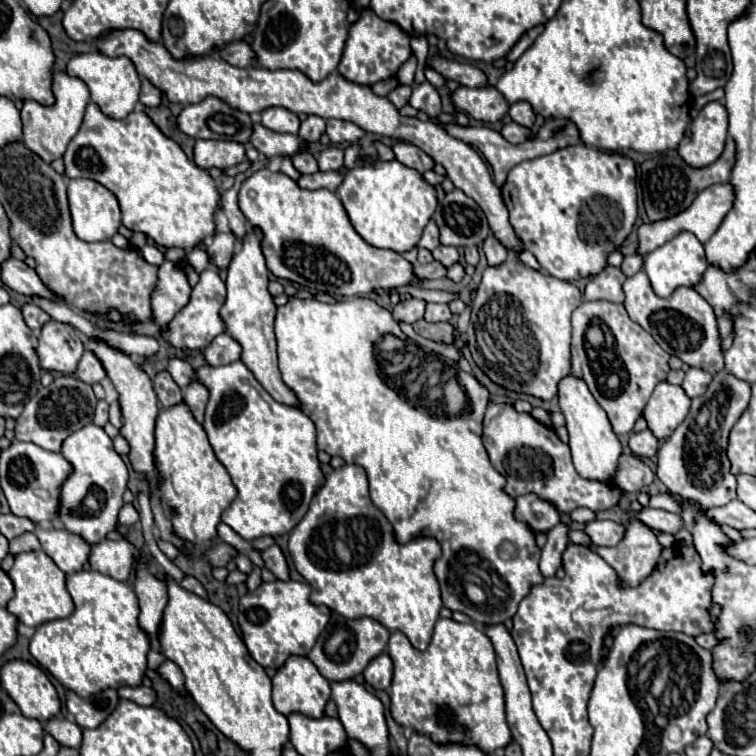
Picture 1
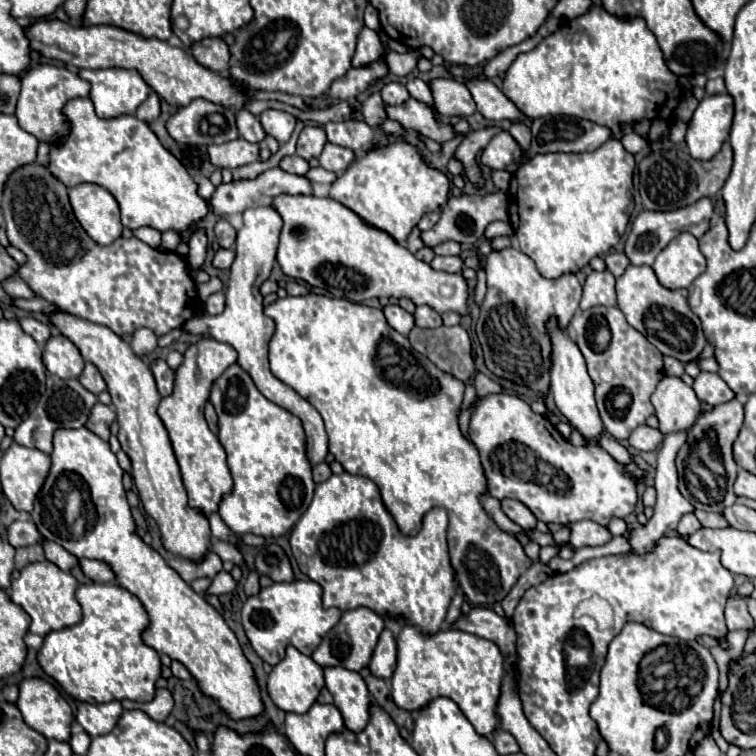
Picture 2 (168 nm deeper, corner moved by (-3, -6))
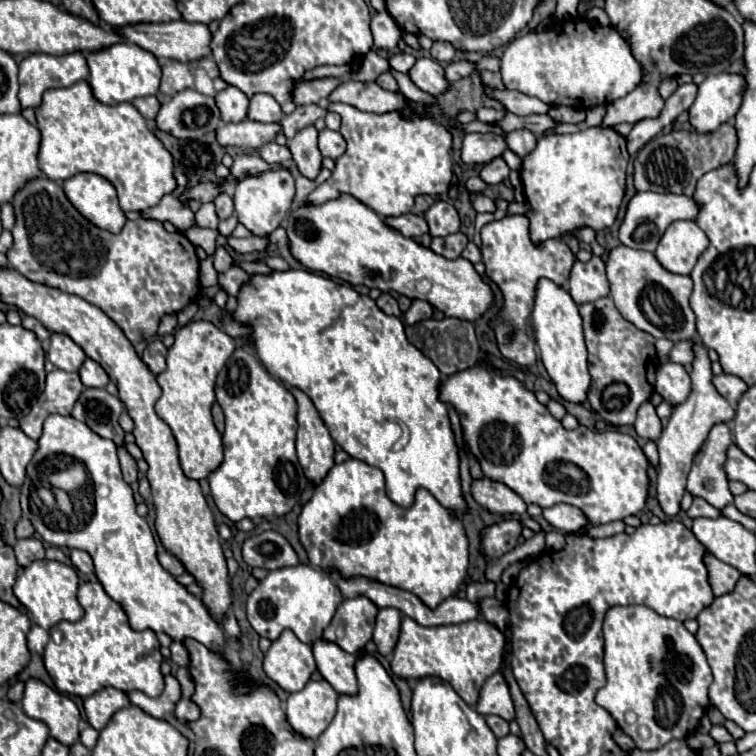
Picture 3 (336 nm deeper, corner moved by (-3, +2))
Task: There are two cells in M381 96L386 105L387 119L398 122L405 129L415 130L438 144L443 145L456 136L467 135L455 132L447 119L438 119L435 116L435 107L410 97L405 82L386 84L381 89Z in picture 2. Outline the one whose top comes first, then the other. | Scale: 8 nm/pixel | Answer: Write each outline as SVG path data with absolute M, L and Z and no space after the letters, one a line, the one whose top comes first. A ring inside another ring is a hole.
M397 81L386 84L384 88L381 89L381 96L385 105L388 106L400 106L400 104L404 104L404 101L408 100L408 98L411 98L406 89L405 82L398 83Z
M408 98L400 106L386 105L386 114L387 119L398 122L405 129L415 130L441 145L446 144L448 140L454 140L456 136L467 135L455 132L447 119L438 119L435 116L435 107L424 104L416 98Z

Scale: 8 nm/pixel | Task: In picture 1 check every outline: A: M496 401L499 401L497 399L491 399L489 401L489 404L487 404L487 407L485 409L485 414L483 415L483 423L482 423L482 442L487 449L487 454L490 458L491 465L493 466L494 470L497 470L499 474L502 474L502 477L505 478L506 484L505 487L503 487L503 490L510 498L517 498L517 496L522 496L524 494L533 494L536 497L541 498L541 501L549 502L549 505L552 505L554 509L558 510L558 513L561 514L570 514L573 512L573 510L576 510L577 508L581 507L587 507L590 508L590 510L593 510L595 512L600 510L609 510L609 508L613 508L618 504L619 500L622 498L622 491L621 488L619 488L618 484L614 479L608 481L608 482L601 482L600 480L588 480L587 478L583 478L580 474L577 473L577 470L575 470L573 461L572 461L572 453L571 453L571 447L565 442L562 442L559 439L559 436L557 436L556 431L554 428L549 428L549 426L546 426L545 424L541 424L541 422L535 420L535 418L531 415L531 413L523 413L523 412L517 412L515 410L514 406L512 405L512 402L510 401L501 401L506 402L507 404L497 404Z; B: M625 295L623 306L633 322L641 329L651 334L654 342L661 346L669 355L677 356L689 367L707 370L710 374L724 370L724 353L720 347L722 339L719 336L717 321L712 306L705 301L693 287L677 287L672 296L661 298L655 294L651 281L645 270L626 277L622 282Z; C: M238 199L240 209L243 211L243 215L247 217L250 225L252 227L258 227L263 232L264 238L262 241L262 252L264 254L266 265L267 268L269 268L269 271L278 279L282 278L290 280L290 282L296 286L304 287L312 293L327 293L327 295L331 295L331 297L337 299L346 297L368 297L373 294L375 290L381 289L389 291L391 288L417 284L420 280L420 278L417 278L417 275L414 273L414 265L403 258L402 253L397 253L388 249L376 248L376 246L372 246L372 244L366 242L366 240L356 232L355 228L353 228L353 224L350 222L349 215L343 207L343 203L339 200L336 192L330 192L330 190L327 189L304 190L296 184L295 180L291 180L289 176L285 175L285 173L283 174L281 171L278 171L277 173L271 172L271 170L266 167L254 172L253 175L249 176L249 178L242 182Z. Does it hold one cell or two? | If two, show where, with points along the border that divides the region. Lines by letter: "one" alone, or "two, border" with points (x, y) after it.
A: one
B: one
C: one

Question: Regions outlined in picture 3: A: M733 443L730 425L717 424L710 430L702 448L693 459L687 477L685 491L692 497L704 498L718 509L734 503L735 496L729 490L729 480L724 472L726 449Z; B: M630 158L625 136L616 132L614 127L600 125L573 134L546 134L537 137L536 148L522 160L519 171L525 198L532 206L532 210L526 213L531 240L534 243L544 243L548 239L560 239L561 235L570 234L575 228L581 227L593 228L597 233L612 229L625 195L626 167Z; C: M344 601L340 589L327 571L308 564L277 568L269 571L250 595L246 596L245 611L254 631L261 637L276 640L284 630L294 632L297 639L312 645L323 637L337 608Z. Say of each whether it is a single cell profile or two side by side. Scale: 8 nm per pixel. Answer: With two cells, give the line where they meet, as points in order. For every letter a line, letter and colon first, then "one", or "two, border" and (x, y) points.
A: one
B: one
C: one

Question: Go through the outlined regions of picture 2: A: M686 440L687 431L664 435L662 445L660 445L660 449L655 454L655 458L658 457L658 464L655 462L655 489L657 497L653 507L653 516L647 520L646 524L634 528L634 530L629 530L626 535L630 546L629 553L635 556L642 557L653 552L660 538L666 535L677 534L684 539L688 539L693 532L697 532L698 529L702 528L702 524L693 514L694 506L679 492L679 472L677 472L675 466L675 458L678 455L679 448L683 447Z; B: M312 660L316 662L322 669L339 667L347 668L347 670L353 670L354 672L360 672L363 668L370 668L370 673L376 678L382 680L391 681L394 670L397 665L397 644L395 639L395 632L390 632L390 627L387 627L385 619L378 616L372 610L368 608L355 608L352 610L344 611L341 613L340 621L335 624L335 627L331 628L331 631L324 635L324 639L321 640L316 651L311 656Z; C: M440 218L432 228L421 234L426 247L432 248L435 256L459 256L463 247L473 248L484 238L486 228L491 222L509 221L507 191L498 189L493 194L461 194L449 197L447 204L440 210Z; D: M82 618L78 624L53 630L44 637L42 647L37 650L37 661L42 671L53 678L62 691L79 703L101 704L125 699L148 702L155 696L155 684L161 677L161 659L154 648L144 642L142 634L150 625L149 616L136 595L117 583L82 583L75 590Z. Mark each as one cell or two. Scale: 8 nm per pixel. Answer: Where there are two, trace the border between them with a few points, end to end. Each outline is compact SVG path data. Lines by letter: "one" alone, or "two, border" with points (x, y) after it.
A: two, border (692, 513), (686, 513), (678, 521), (675, 533)
B: two, border (387, 627), (379, 634), (367, 666)
C: two, border (462, 247), (456, 241), (448, 240), (438, 243), (432, 248)
D: one

